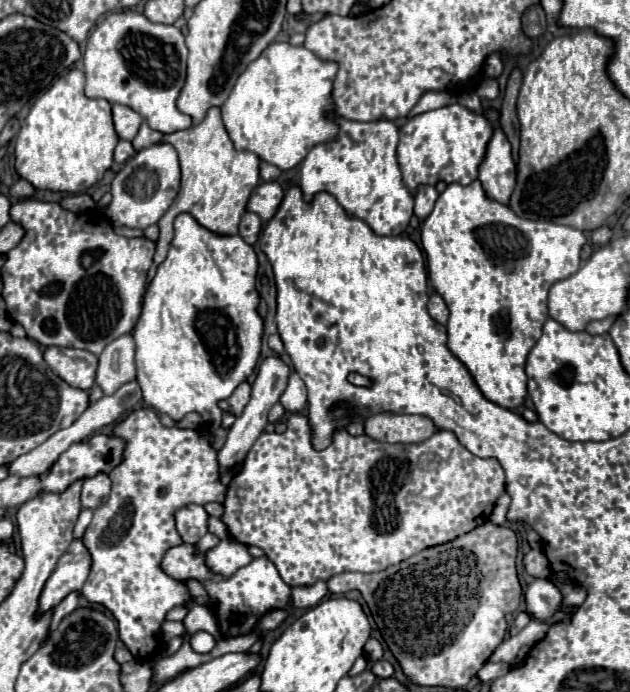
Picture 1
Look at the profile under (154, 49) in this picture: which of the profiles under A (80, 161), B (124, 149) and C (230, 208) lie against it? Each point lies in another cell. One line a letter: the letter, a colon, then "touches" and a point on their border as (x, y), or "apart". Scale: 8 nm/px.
A: touches (84, 89)
B: apart
C: touches (162, 133)

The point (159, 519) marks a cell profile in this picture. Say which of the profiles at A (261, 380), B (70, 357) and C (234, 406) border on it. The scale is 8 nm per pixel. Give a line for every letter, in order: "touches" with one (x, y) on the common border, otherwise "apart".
A: touches (217, 461)
B: apart
C: apart

